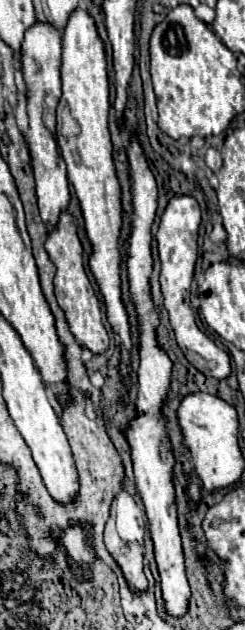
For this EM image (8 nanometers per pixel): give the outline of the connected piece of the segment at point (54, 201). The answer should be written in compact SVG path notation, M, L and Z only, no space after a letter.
M36 20L24 32L24 40L20 48L20 72L24 78L26 112L30 118L30 124L26 130L26 144L32 156L40 216L50 228L58 222L58 214L66 210L68 200L70 200L66 162L62 160L62 154L56 142L56 106L60 100L60 50L62 50L60 32L50 22Z

